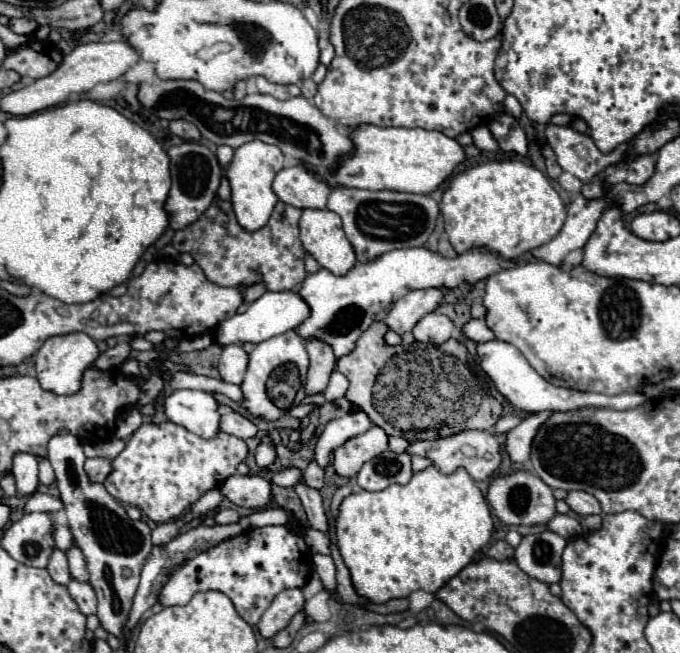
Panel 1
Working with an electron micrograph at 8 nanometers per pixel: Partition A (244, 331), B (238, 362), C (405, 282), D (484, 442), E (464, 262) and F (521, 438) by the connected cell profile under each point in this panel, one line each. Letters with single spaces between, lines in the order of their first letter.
A
B
C E
D
F

